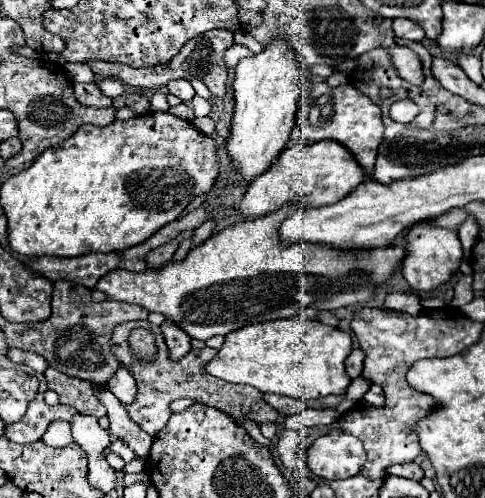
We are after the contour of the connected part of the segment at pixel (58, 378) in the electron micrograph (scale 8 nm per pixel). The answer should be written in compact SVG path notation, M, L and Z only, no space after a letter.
M48 368L44 376L46 376L48 388L58 394L62 404L74 406L80 414L90 414L96 418L106 416L106 408L98 402L92 382L86 382L74 376L66 376L62 372L56 372L54 368Z

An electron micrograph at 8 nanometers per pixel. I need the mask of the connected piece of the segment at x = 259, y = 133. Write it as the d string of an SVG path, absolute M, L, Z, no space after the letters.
M274 40L262 54L244 58L234 72L234 112L230 122L230 136L224 148L232 166L238 170L238 180L250 184L256 176L272 166L272 160L284 150L296 122L296 104L302 94L304 80L310 74L300 66L294 50L284 40Z

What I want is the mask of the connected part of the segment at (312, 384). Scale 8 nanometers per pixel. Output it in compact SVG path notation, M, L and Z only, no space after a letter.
M294 316L294 318L284 318L284 320L260 322L260 324L238 328L226 334L226 340L220 352L206 364L206 372L224 382L250 384L258 388L260 392L284 394L284 396L292 396L306 402L306 400L316 400L330 394L346 394L350 386L350 376L346 374L344 360L348 358L350 352L352 352L352 338L348 332L342 332L334 326L320 324L318 320Z

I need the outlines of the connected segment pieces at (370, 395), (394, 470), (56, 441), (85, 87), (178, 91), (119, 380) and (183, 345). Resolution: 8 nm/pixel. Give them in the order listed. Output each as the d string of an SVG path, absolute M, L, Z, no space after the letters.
M374 384L374 386L364 394L364 400L370 402L372 406L382 406L382 404L384 404L384 392L382 392L382 388Z
M410 462L410 464L398 464L398 466L392 466L388 468L390 474L394 476L402 476L402 478L412 478L416 482L420 482L424 478L424 470L416 464L416 462Z
M54 420L54 424L50 424L50 428L44 432L42 442L46 442L48 446L66 446L72 442L72 432L70 432L70 424L62 422L62 420Z
M74 84L74 96L78 102L94 108L112 106L112 100L100 92L96 84Z
M172 80L172 82L168 82L166 84L166 88L168 88L168 92L170 94L174 94L174 96L178 96L178 98L182 98L184 102L188 102L188 100L192 100L194 98L194 88L192 88L192 84L188 82L188 80Z
M118 370L118 372L106 382L106 386L108 386L108 390L110 390L120 402L124 402L124 404L134 402L134 398L136 398L136 382L134 382L134 378L130 376L128 370Z
M166 320L160 328L162 328L162 334L164 334L164 340L168 344L172 360L178 360L190 352L192 338L186 336L186 332L182 332L182 328L178 328L172 320Z

